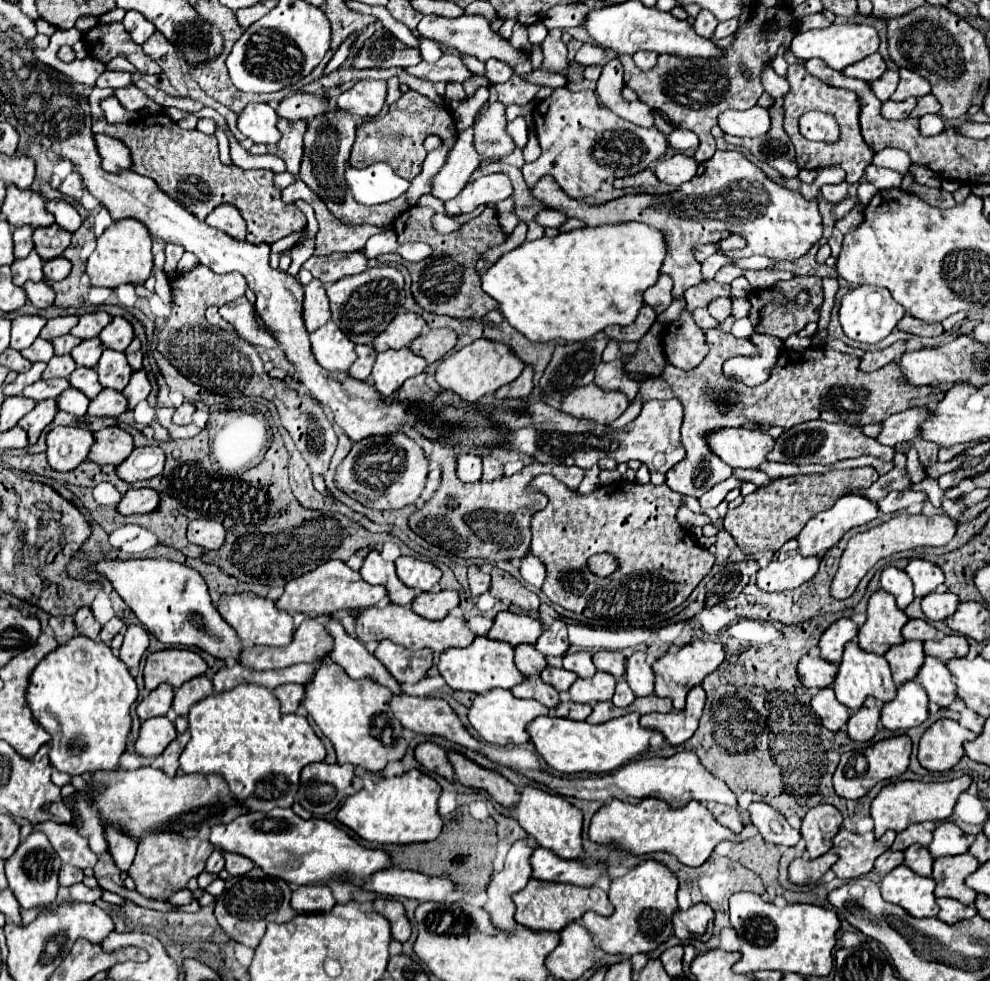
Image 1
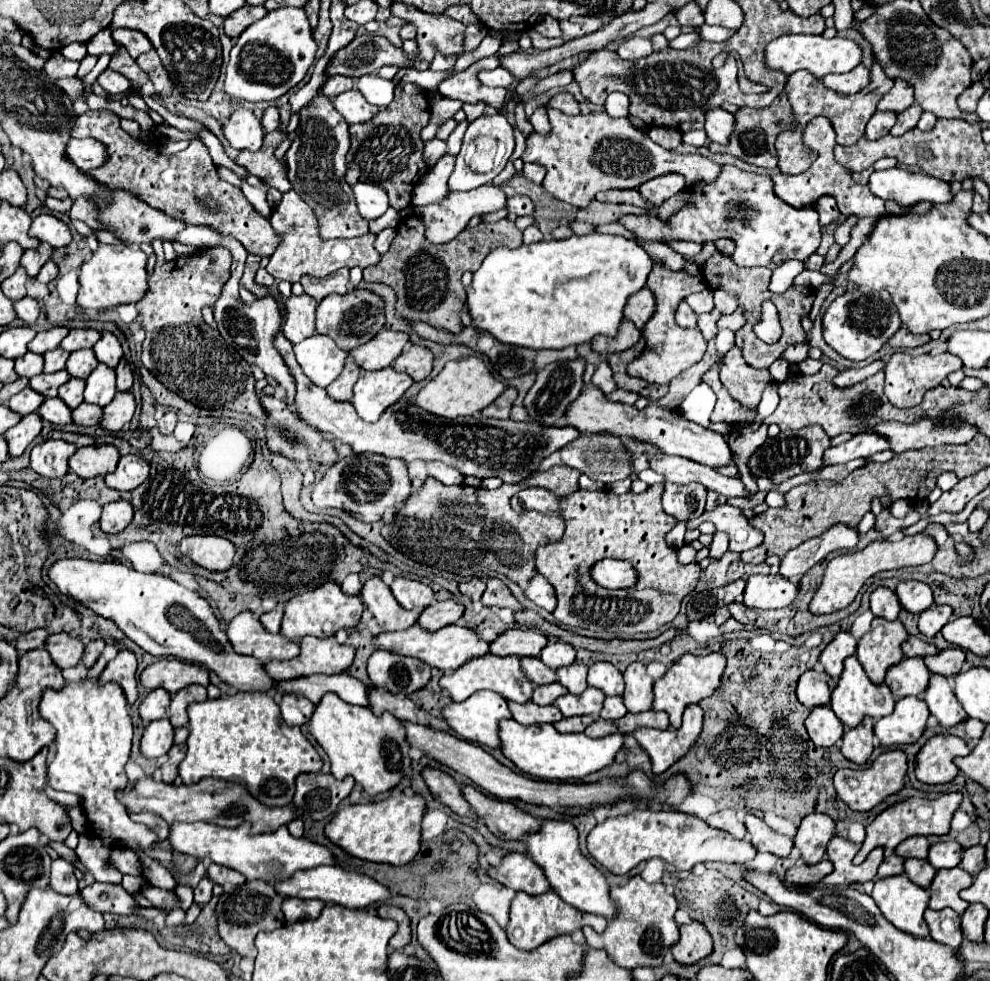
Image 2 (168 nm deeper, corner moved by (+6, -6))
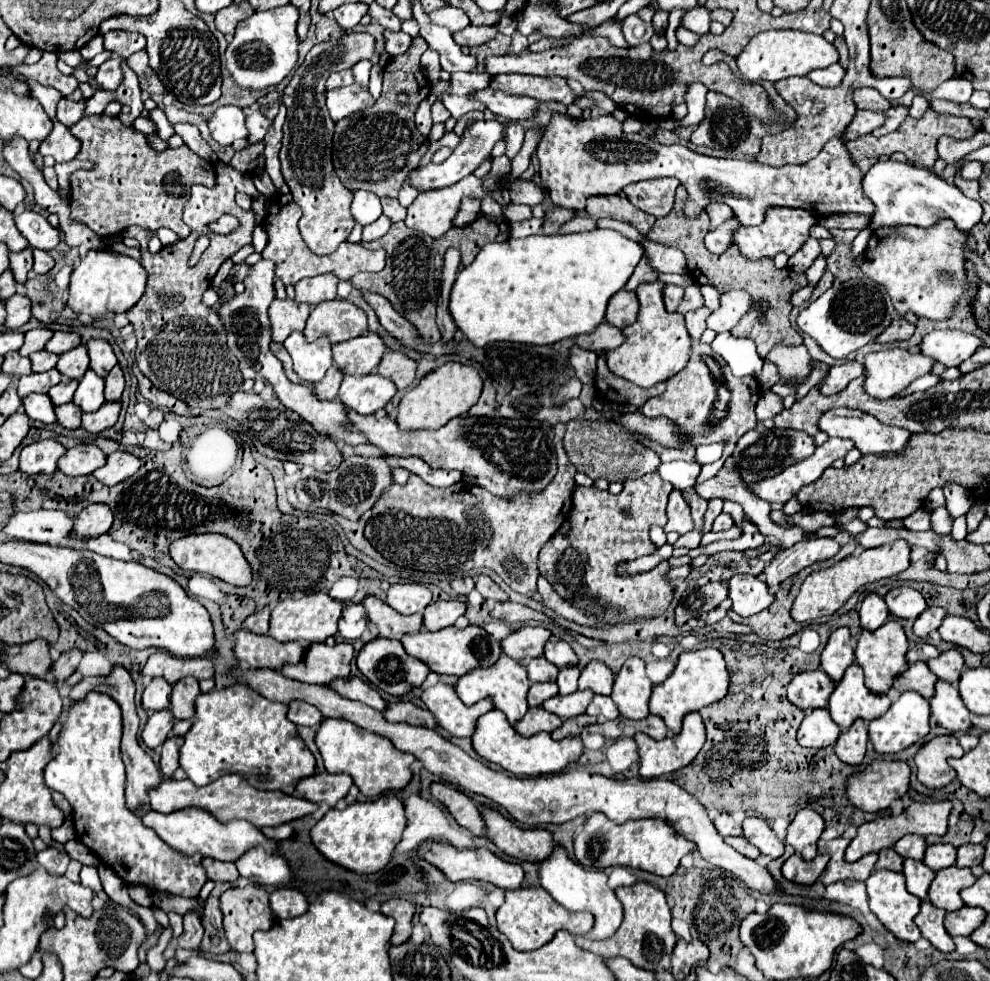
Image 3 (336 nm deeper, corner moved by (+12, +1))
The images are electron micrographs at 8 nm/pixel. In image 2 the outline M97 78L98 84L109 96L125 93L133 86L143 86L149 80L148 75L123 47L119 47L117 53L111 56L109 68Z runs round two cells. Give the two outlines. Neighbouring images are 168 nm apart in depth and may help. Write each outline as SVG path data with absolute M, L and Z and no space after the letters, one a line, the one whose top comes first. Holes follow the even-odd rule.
M119 47L117 53L111 56L109 68L127 77L134 87L143 86L149 80L148 75L140 69L135 59L132 59L123 47Z
M106 68L97 78L98 84L109 96L125 93L133 87L127 77L110 68Z

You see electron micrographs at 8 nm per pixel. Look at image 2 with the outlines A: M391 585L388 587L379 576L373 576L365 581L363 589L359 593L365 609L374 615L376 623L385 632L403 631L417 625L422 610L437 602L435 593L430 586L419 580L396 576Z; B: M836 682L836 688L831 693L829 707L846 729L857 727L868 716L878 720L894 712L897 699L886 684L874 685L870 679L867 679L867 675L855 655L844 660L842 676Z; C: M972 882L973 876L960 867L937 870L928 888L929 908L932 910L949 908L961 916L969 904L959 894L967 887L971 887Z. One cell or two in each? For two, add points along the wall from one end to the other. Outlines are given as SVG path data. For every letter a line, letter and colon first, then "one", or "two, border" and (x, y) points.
A: two, border (390, 587), (391, 594), (403, 608), (416, 609), (420, 612)
B: one
C: one

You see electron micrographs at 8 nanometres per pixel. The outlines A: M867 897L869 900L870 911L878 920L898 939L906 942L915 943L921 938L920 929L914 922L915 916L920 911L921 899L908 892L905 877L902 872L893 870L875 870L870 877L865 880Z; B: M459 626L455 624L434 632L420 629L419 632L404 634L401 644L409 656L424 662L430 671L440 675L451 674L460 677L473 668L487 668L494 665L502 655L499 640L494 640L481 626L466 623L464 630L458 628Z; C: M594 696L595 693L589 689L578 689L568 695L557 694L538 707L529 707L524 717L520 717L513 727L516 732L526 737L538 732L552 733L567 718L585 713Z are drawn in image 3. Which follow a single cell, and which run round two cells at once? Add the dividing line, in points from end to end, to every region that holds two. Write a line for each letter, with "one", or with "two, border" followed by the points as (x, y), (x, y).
A: one
B: one
C: two, border (540, 705), (556, 713), (563, 720)

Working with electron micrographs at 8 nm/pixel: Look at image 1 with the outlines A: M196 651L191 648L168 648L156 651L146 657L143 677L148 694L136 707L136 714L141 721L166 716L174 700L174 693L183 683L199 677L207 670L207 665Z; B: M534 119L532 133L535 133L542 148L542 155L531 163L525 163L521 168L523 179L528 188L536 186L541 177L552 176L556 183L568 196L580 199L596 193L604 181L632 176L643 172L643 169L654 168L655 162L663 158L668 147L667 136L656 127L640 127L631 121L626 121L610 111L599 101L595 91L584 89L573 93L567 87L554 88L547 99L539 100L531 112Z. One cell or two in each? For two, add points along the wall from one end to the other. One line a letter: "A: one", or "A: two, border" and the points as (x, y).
A: two, border (175, 689), (167, 682), (162, 682), (148, 692)
B: one

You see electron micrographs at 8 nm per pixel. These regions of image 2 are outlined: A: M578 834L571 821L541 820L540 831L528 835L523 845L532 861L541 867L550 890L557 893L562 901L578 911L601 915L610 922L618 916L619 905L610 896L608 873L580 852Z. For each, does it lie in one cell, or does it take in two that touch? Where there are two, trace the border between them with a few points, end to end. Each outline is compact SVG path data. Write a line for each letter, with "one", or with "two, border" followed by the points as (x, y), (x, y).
A: one

